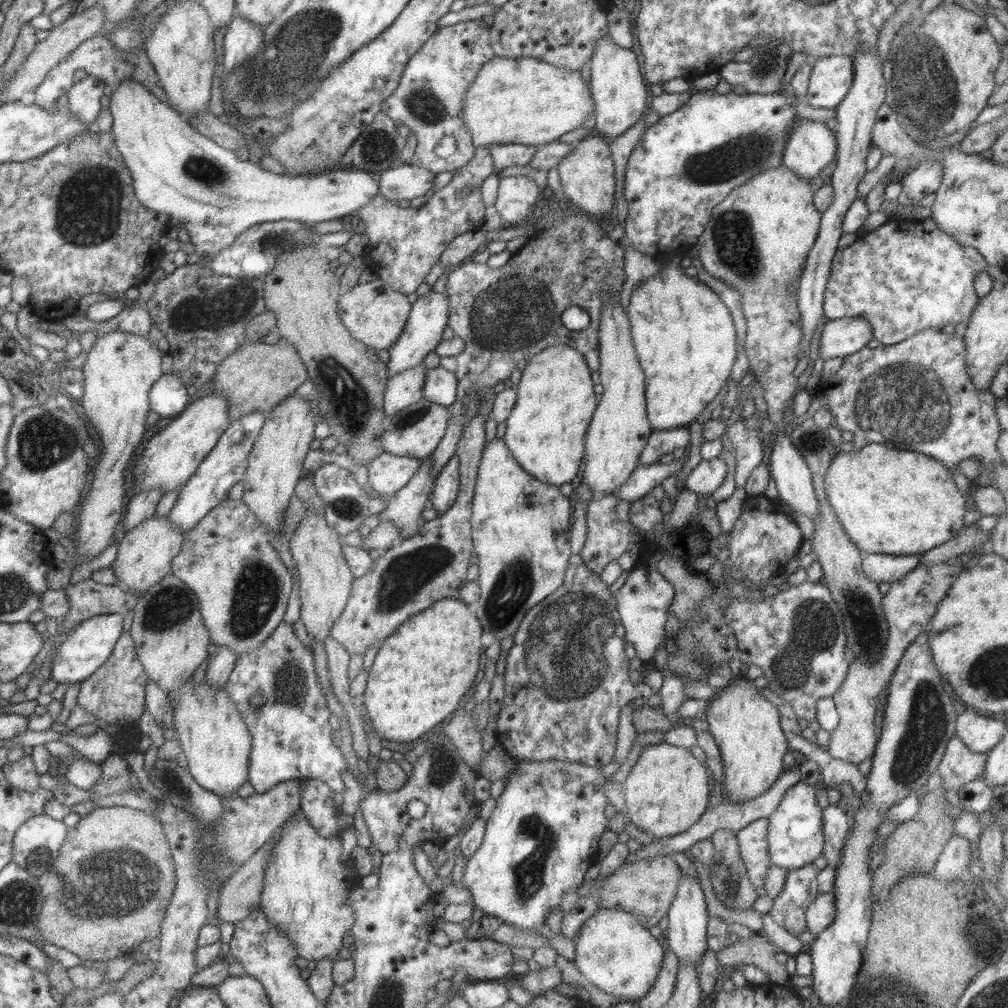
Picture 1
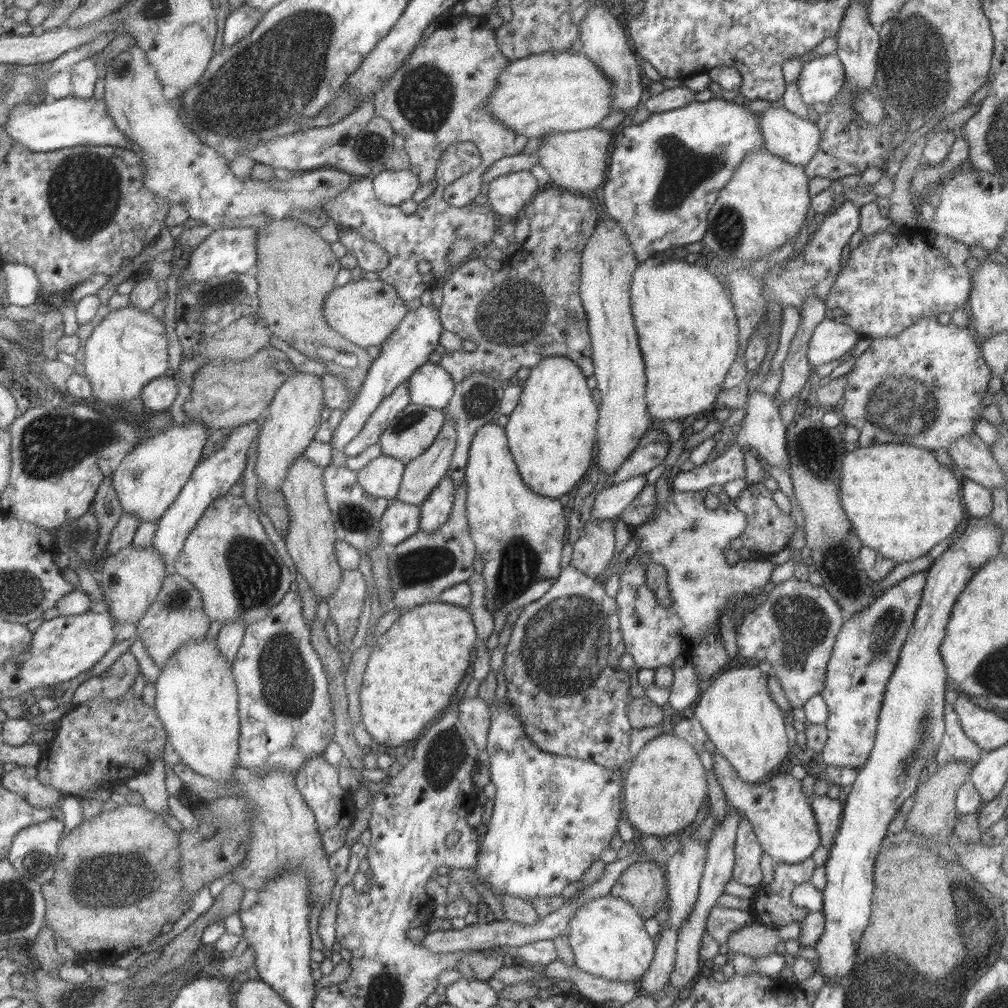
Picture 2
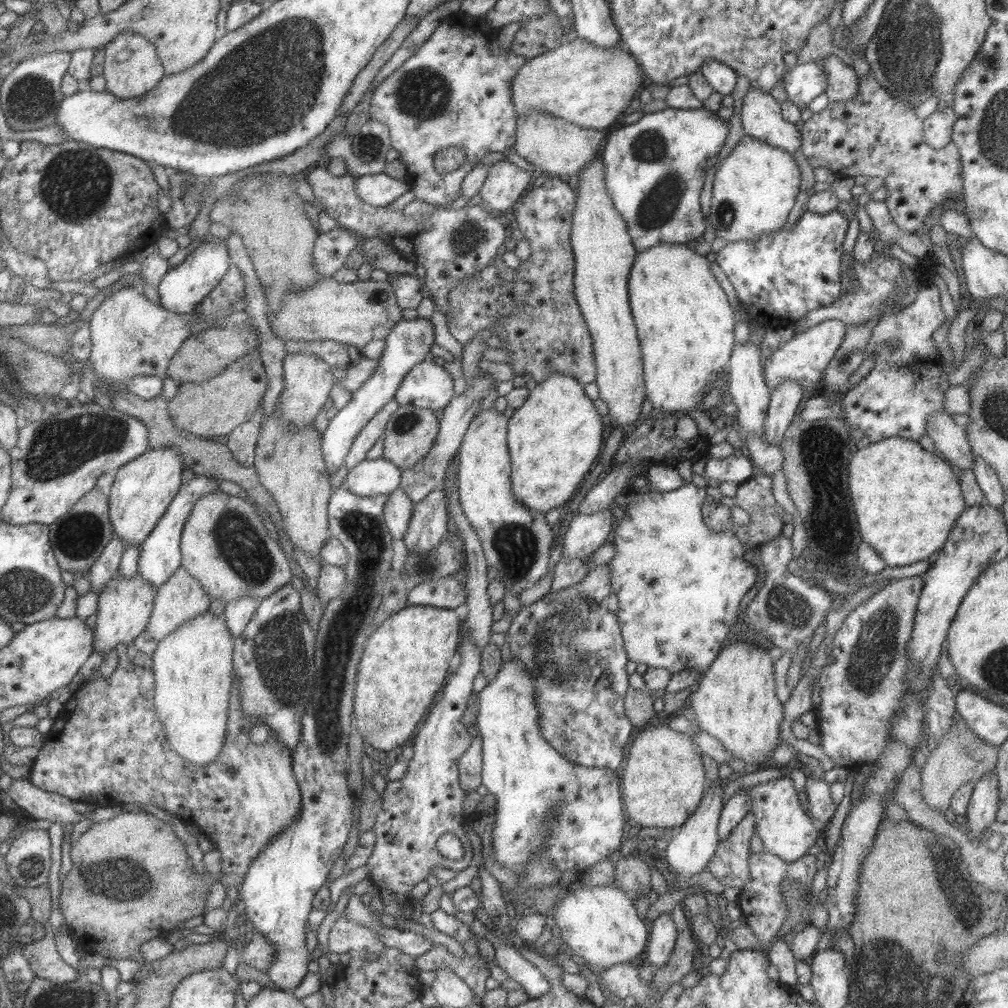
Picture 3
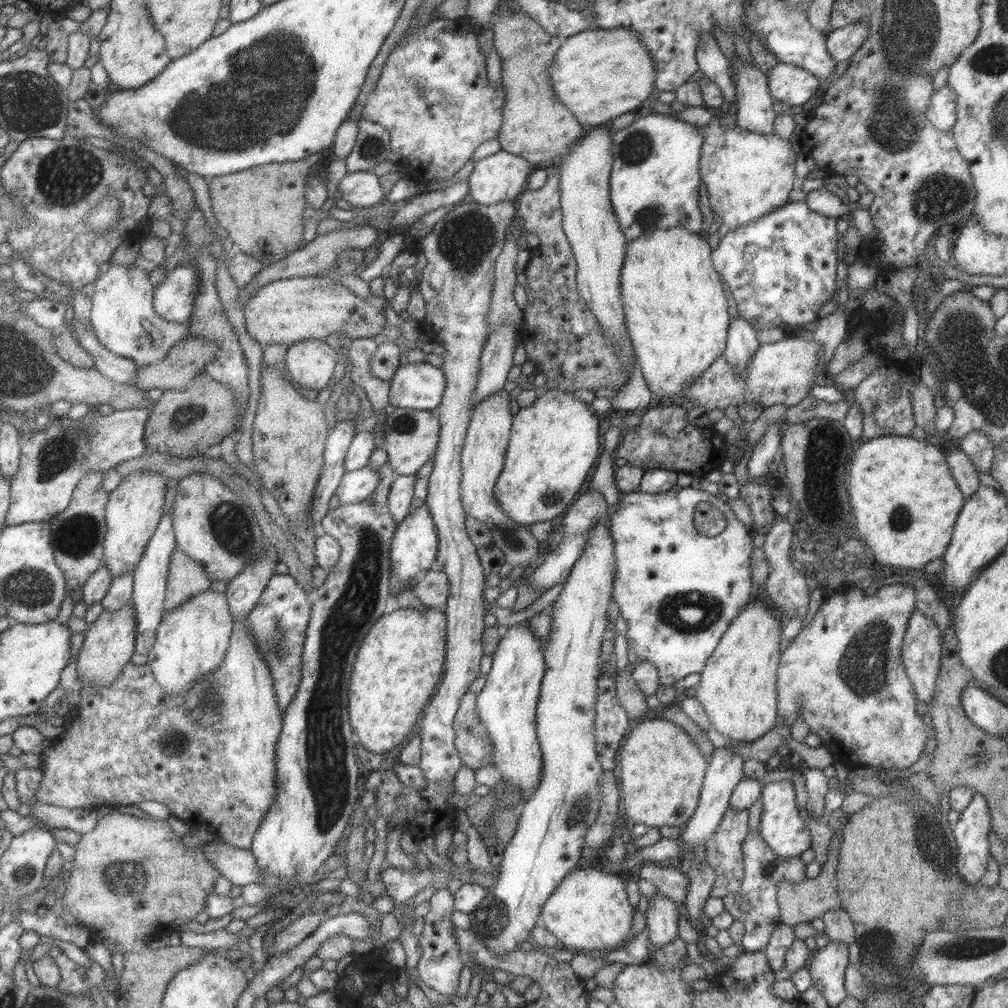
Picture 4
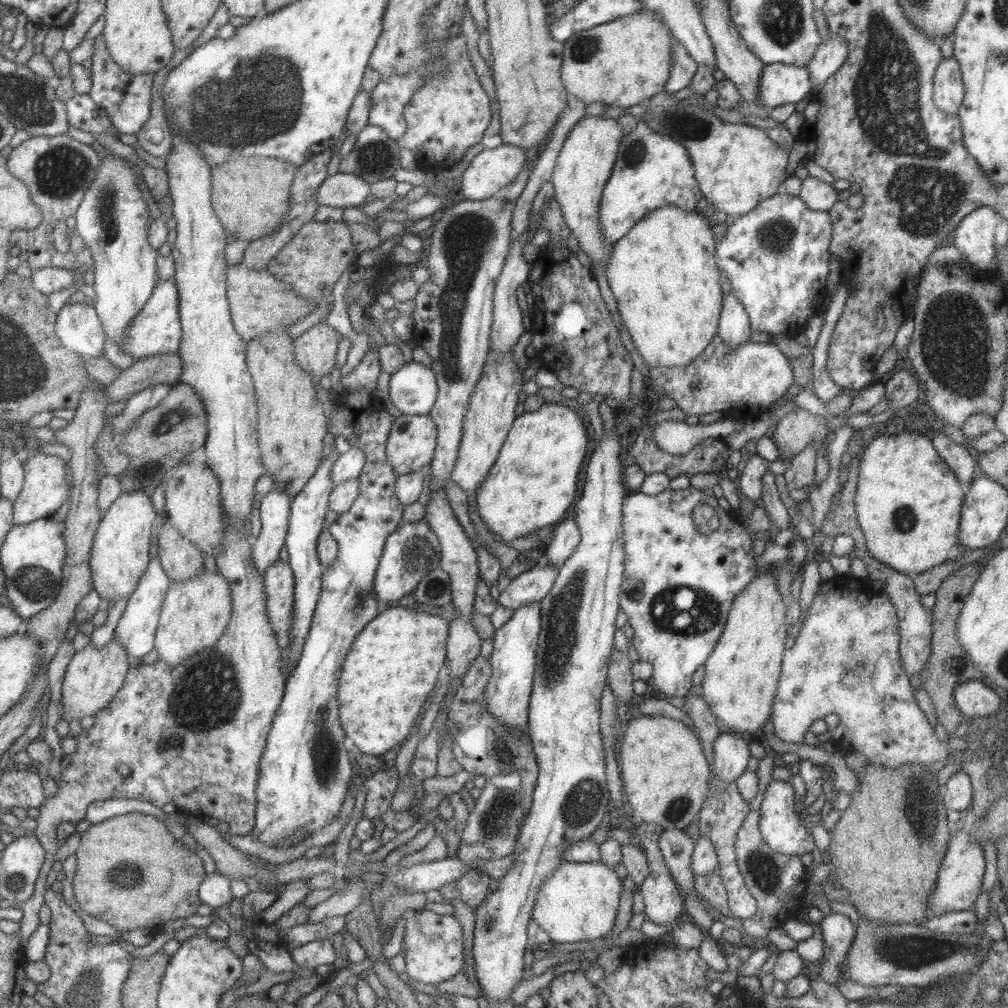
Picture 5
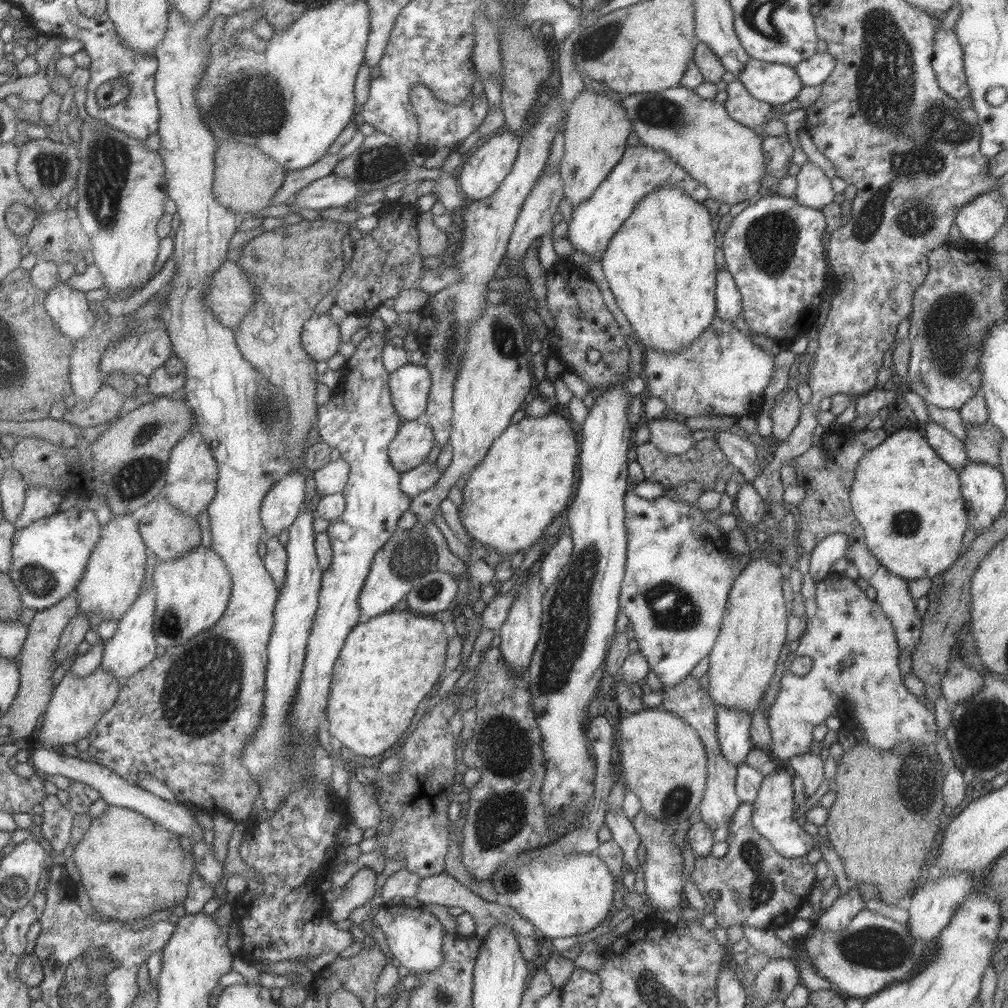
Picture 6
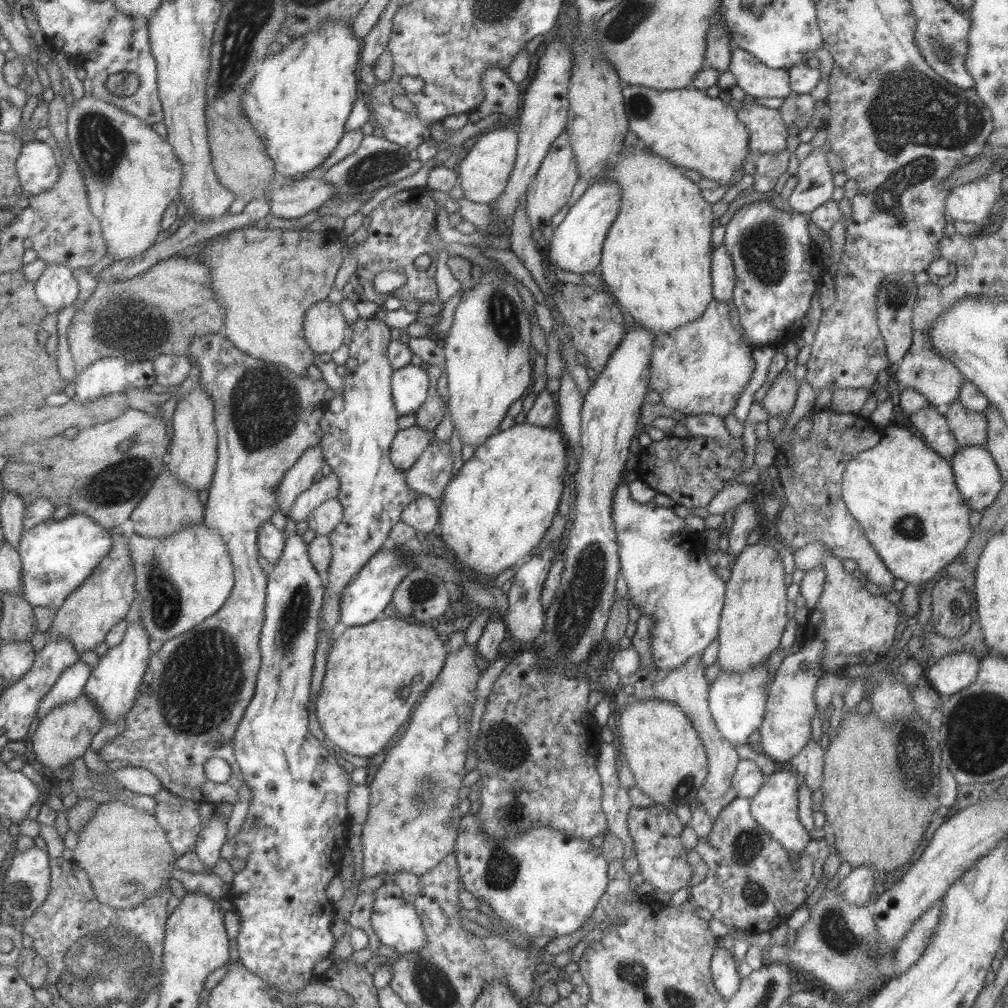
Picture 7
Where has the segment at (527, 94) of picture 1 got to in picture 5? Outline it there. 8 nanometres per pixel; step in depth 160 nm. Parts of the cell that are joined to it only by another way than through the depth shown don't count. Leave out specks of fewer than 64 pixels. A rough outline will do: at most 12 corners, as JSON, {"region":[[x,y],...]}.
{"region":[[641,9],[571,33],[560,79],[584,106],[664,90],[672,34]]}

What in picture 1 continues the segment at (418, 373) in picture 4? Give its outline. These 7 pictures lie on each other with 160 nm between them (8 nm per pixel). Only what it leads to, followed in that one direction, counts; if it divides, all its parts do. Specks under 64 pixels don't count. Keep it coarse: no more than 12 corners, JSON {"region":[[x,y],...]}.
{"region":[[424,368],[423,399],[449,409],[457,379],[446,368]]}

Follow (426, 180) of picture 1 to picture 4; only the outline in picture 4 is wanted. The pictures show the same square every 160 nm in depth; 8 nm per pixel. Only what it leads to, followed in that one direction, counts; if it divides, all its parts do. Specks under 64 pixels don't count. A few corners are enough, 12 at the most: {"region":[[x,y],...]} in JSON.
{"region":[[371,171],[346,172],[337,184],[339,199],[358,208],[386,197]]}

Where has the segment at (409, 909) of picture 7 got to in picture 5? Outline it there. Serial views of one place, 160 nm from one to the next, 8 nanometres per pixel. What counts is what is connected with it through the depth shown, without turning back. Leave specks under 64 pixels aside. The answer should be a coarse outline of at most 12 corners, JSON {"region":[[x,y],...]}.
{"region":[[405,910],[408,978],[435,985],[463,964],[459,922]]}

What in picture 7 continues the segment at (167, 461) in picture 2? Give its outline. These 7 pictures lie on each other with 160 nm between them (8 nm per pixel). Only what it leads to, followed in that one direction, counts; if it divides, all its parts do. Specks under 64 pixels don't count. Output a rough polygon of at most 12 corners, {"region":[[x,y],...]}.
{"region":[[127,538],[53,610],[47,640],[81,654],[136,594]]}

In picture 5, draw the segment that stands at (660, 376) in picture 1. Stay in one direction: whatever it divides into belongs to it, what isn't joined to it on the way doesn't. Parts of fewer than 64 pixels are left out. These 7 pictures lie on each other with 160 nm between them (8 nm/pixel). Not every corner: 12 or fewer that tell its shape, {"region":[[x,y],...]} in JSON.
{"region":[[661,206],[604,268],[647,367],[685,366],[723,295],[703,214]]}

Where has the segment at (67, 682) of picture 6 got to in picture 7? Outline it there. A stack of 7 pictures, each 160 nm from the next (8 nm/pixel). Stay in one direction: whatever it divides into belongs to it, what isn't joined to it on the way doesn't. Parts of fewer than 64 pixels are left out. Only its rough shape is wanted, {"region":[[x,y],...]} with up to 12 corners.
{"region":[[84,694],[52,708],[31,748],[52,773],[87,750],[102,726]]}

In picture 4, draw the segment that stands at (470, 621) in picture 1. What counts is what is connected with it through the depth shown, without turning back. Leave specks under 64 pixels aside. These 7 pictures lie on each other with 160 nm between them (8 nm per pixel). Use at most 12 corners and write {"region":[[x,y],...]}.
{"region":[[390,607],[348,689],[355,738],[401,747],[442,676],[443,609]]}

